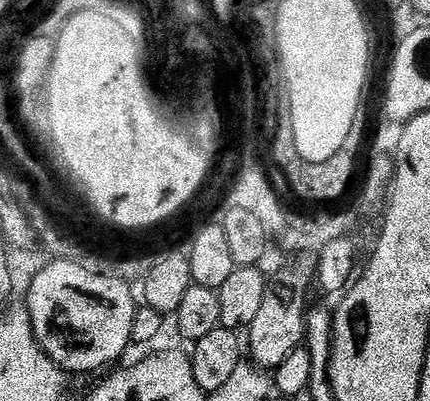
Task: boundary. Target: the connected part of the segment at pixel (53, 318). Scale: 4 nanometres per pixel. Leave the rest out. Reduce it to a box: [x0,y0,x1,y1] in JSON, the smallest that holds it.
[25,260,137,375]

